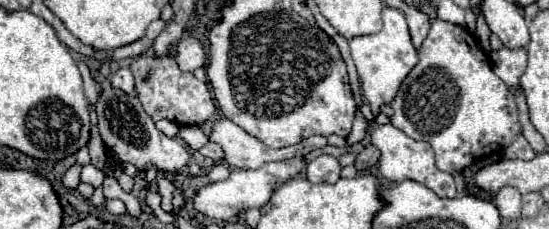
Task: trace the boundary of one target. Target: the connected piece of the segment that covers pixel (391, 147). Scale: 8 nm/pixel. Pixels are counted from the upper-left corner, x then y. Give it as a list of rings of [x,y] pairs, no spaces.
[[[392,124],[376,126],[370,134],[372,144],[380,148],[380,174],[390,182],[402,182],[402,180],[414,180],[424,186],[428,186],[436,196],[440,198],[456,198],[456,186],[448,172],[440,172],[434,166],[434,150],[428,142],[418,142],[414,138],[408,138],[402,130],[394,128]]]

